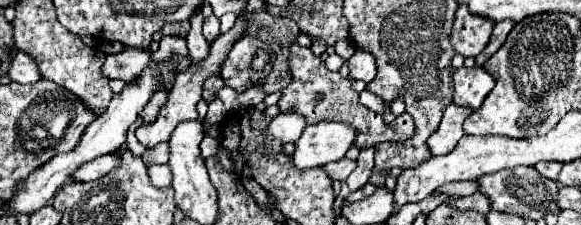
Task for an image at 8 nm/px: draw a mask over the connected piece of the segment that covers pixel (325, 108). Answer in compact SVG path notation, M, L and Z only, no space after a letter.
M294 42L290 46L288 66L292 72L292 84L288 84L288 88L280 90L282 92L282 96L278 100L280 112L298 112L300 116L306 118L308 124L316 124L322 120L346 122L348 126L352 126L356 130L356 140L354 140L356 148L368 148L368 146L374 146L380 142L402 144L404 140L410 140L414 136L416 126L414 126L412 116L408 116L408 112L398 116L394 122L386 124L380 114L368 110L366 106L362 106L358 102L358 92L352 90L350 78L342 78L338 72L330 72L324 66L324 62L318 56L314 56L314 52L310 48L304 48L298 42Z

